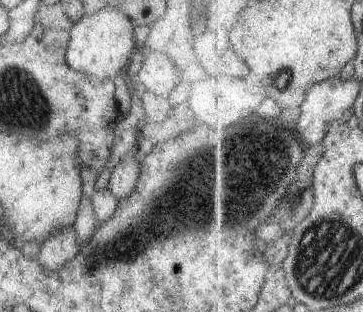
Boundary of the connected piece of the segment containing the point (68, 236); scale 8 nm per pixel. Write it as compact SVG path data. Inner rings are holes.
M59 228L53 236L47 238L47 242L40 244L36 261L43 270L55 272L73 260L78 251L74 228Z

